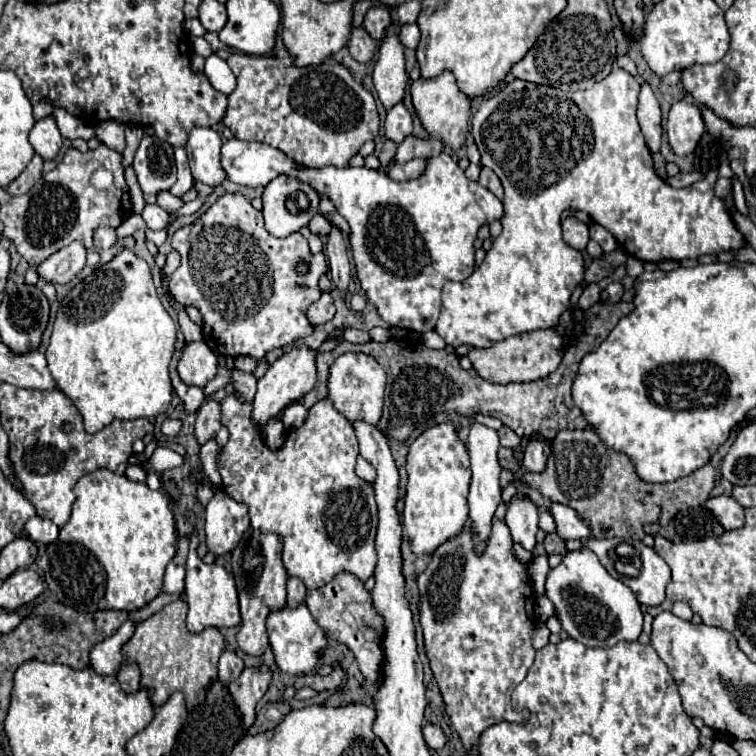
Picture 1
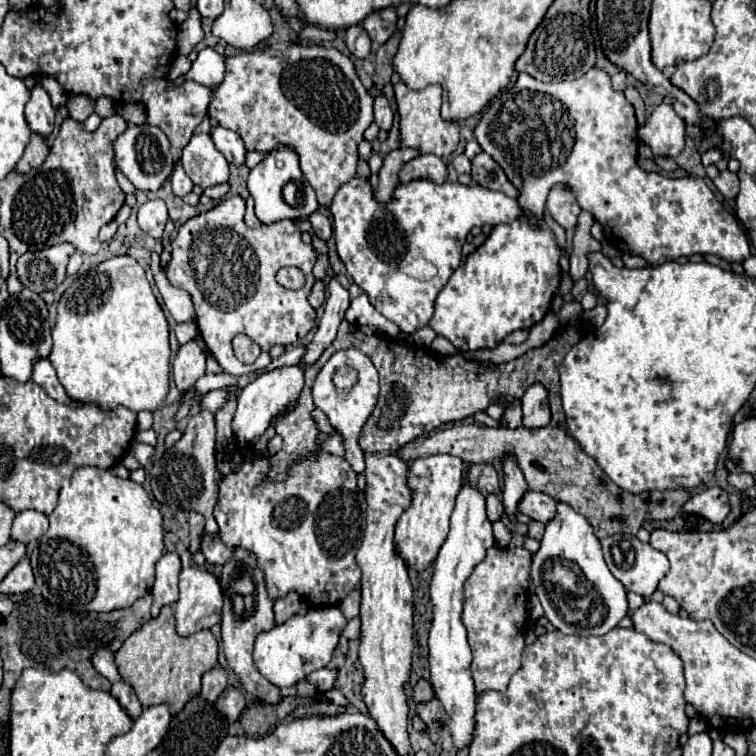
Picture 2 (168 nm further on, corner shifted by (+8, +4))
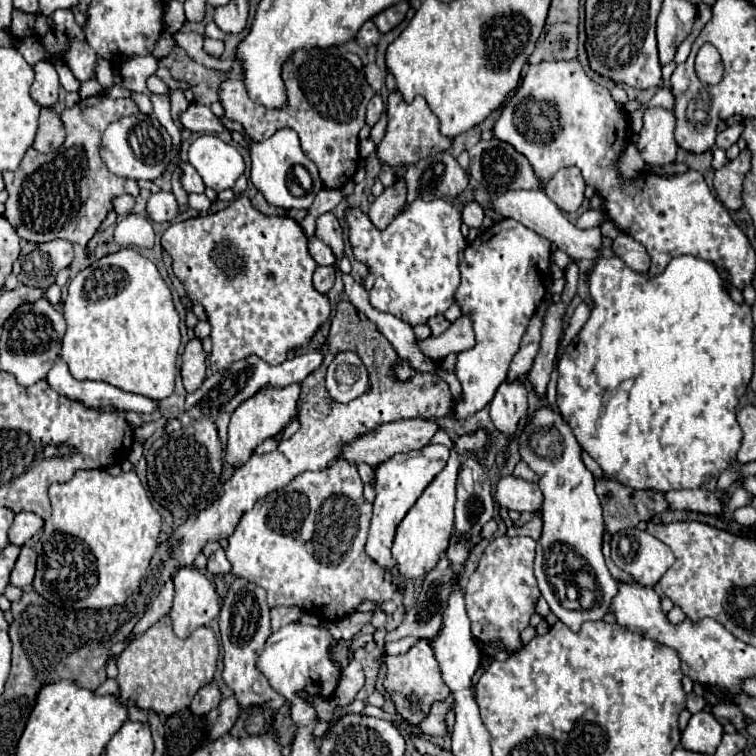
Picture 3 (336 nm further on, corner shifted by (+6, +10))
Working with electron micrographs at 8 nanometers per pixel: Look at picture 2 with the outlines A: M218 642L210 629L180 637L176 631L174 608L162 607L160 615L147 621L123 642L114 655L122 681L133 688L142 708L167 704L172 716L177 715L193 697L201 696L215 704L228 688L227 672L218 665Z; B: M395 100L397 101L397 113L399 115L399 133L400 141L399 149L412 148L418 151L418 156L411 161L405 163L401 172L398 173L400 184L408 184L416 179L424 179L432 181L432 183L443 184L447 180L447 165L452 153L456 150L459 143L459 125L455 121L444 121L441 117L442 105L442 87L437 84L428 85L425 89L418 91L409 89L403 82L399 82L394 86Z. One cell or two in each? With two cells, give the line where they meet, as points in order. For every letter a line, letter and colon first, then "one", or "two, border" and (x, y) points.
A: two, border (218, 665), (207, 670), (202, 675), (200, 695)
B: two, border (418, 154), (434, 153), (448, 161)

